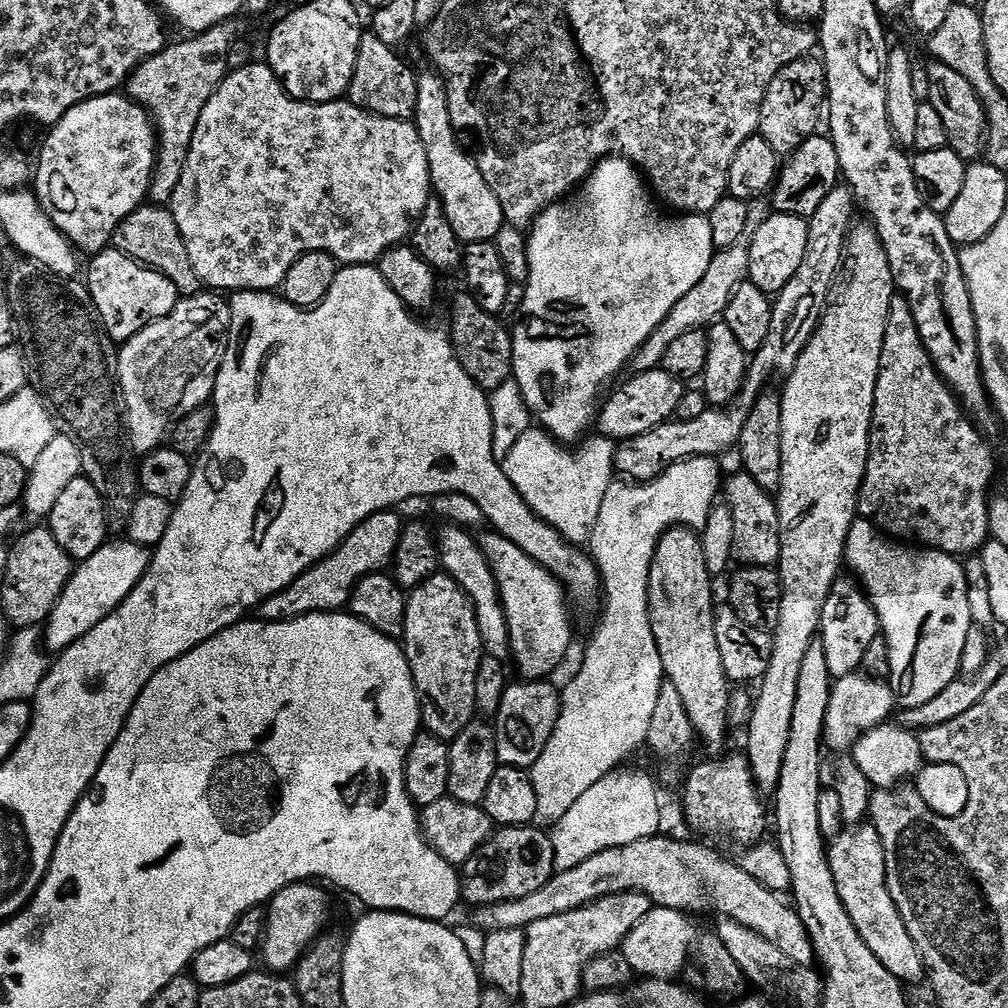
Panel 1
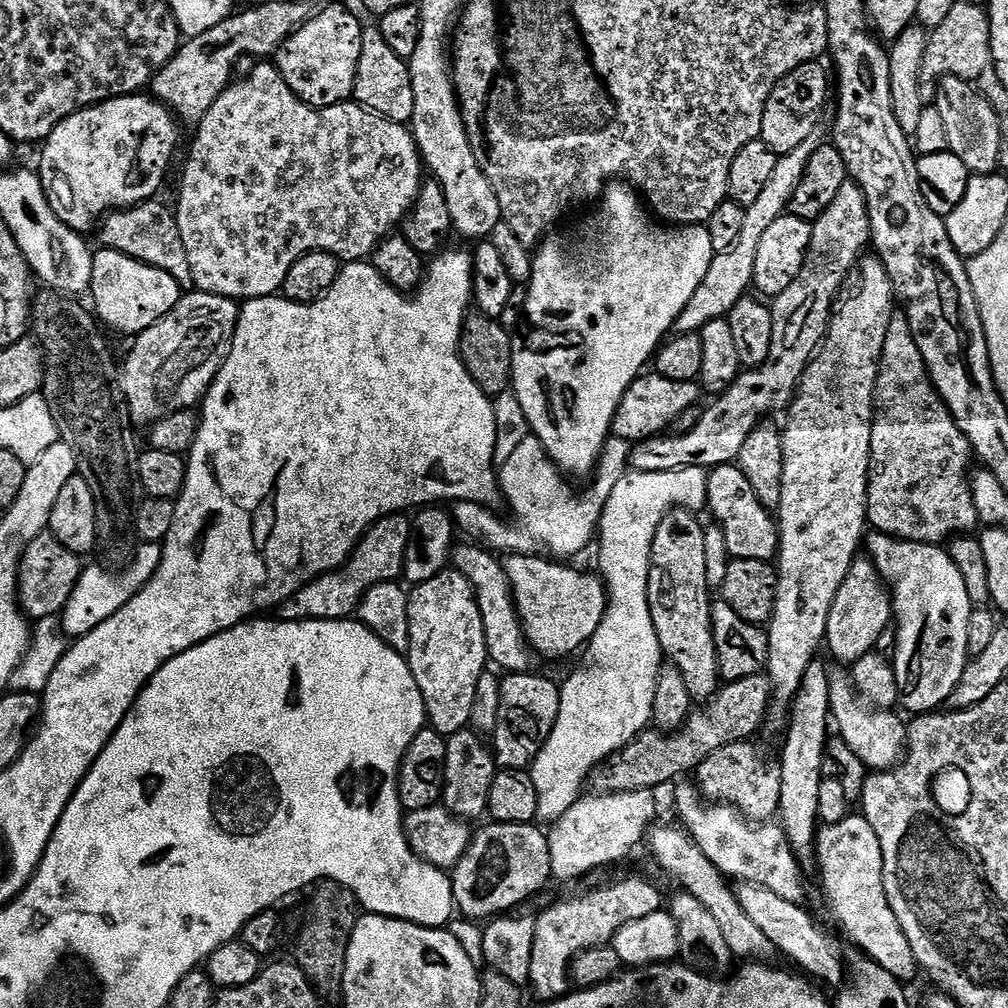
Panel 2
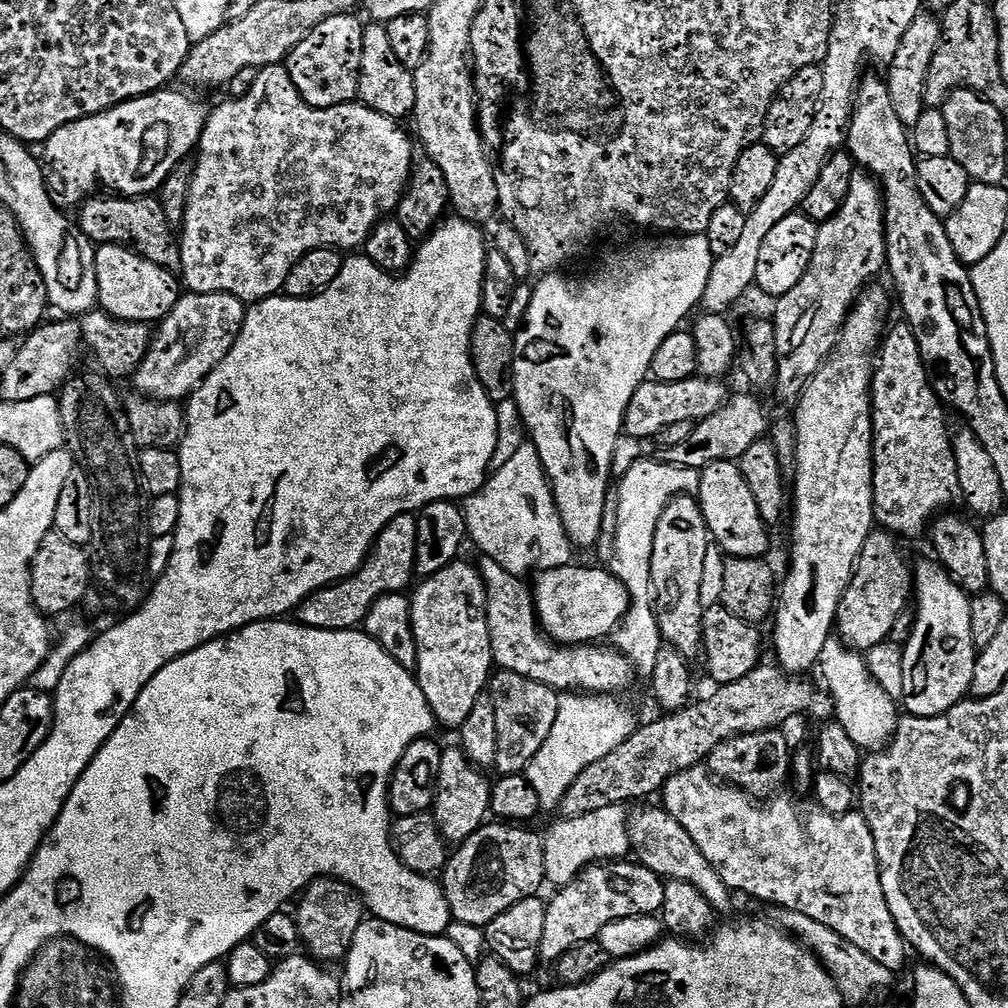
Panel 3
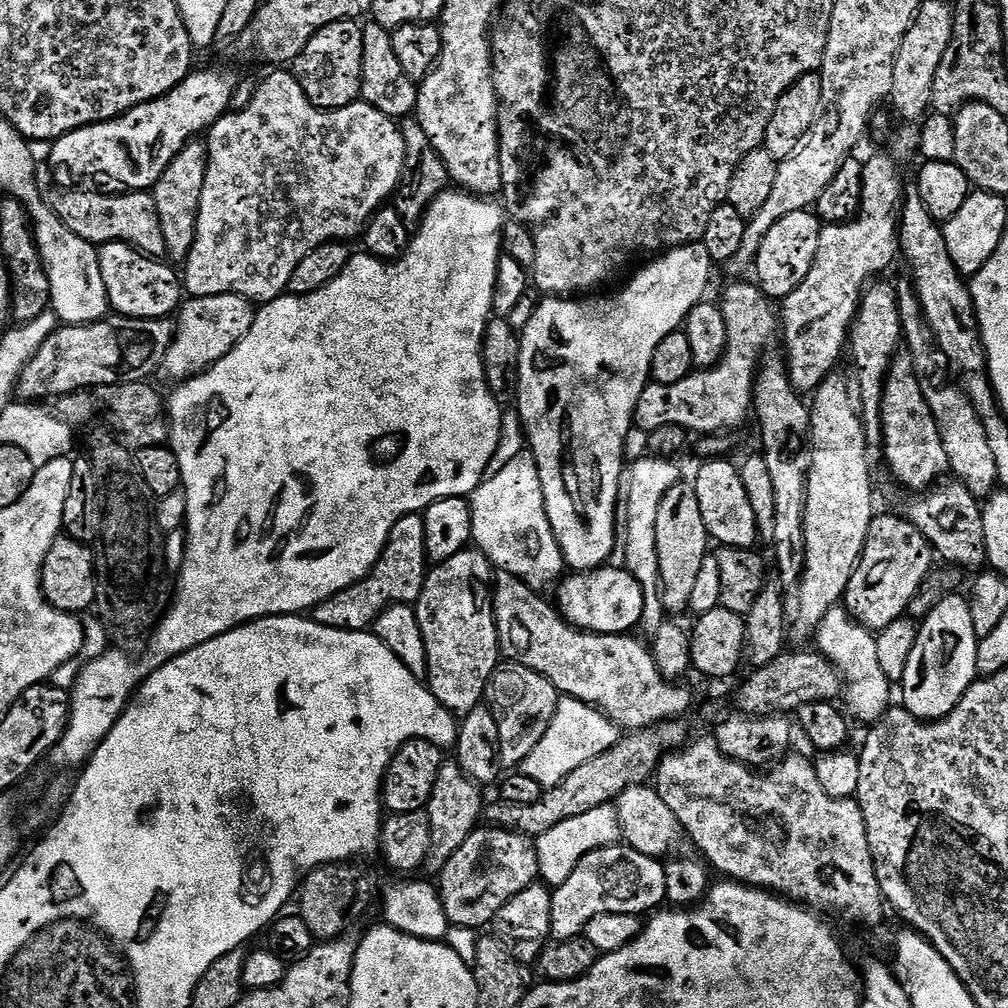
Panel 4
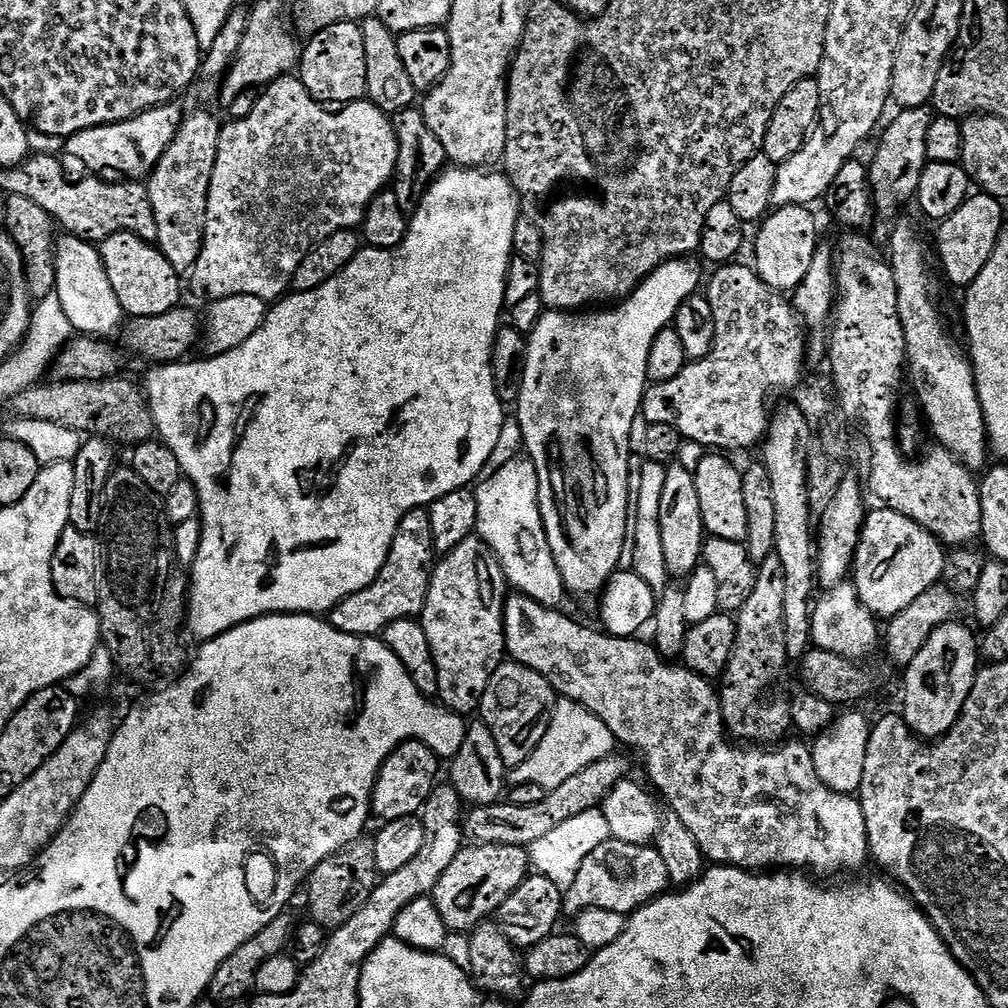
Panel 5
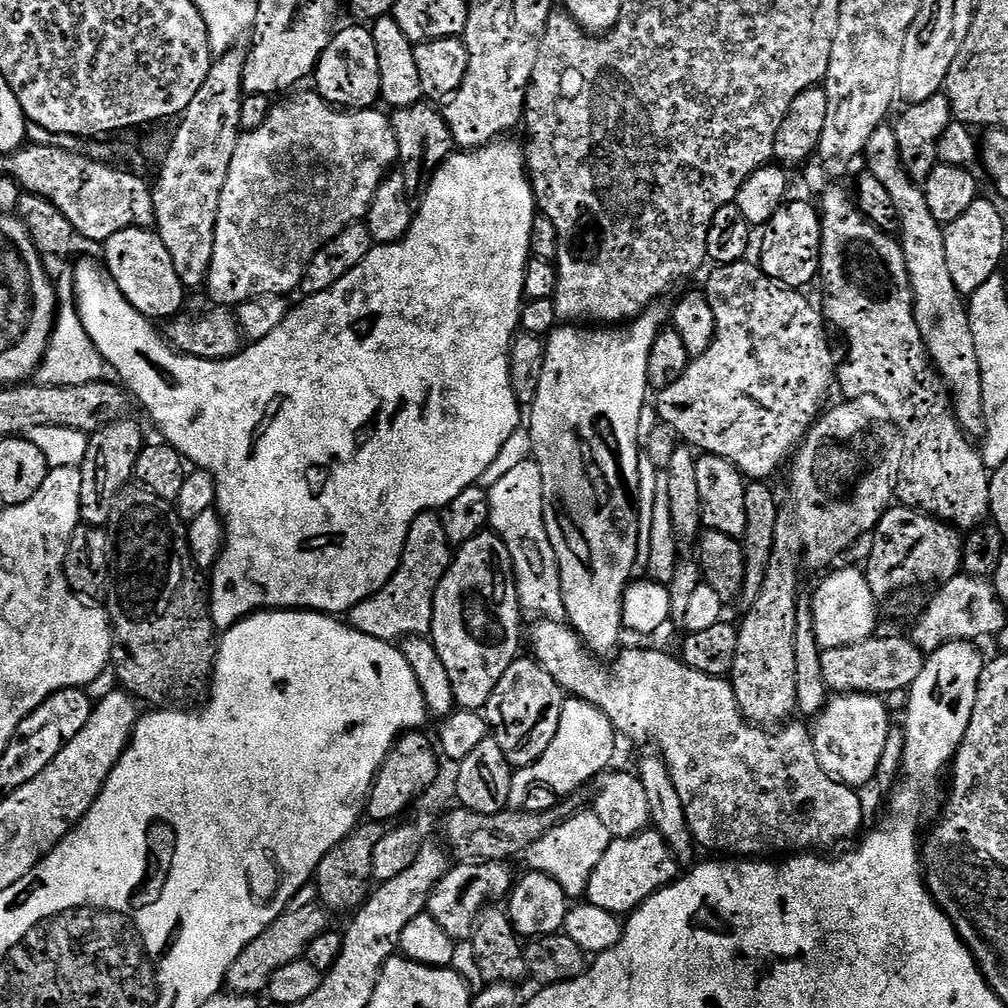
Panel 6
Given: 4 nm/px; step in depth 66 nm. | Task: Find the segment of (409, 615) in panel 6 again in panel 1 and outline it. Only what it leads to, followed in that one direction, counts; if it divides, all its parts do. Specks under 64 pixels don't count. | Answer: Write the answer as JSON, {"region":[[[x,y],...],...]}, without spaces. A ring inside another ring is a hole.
{"region":[[[389,510],[370,514],[347,538],[324,560],[306,570],[294,583],[278,594],[266,598],[260,604],[258,616],[261,620],[293,620],[315,612],[339,612],[348,608],[348,599],[357,582],[372,572],[384,572],[398,550],[398,538],[405,521],[400,520],[399,511]]]}

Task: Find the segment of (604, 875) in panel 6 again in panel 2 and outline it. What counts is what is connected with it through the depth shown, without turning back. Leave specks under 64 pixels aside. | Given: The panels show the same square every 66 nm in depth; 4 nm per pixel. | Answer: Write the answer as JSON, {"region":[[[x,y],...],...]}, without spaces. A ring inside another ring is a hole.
{"region":[[[628,876],[617,884],[604,884],[601,888],[592,888],[581,896],[572,896],[569,900],[560,900],[552,904],[541,916],[535,917],[534,950],[530,954],[530,978],[528,984],[532,992],[541,1002],[556,1000],[566,996],[570,991],[570,965],[576,953],[585,952],[587,948],[597,948],[599,944],[608,944],[616,932],[626,926],[626,922],[646,918],[650,914],[661,911],[660,892],[648,880],[640,876]]]}

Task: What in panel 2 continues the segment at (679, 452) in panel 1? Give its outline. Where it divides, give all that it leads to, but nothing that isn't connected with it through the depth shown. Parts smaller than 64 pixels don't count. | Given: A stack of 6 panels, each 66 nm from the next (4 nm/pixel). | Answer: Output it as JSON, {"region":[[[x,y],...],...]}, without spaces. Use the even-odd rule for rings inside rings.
{"region":[[[849,178],[848,181],[838,189],[838,194],[834,197],[834,202],[830,202],[830,206],[826,206],[826,210],[822,210],[822,214],[816,217],[812,224],[810,246],[808,247],[808,253],[806,254],[804,265],[798,274],[798,278],[794,278],[794,282],[790,282],[790,286],[786,286],[786,290],[782,290],[782,294],[771,301],[770,307],[773,316],[773,340],[770,342],[769,357],[766,358],[764,364],[760,367],[749,367],[747,370],[741,371],[740,377],[738,377],[728,389],[719,393],[719,395],[715,397],[716,404],[712,404],[709,408],[707,406],[703,409],[701,417],[698,420],[698,424],[694,426],[692,430],[687,430],[686,433],[651,436],[649,440],[641,440],[633,443],[632,455],[630,457],[631,467],[638,472],[665,472],[666,470],[674,470],[675,468],[702,468],[705,470],[711,470],[719,466],[719,464],[731,464],[739,461],[740,451],[742,450],[743,444],[746,443],[746,438],[749,436],[750,430],[754,430],[754,426],[759,424],[760,421],[765,419],[769,414],[772,414],[772,411],[774,411],[775,408],[781,408],[781,410],[787,409],[789,405],[791,405],[792,401],[796,399],[796,390],[800,386],[800,380],[804,377],[804,372],[808,368],[808,364],[812,361],[812,357],[819,352],[820,346],[824,342],[824,335],[828,332],[828,319],[832,317],[832,306],[836,303],[836,296],[840,293],[841,288],[843,288],[844,281],[847,280],[852,269],[855,268],[856,261],[865,255],[871,238],[872,227],[870,226],[870,218],[868,217],[866,198],[862,194],[860,185],[857,184],[855,180]]]}

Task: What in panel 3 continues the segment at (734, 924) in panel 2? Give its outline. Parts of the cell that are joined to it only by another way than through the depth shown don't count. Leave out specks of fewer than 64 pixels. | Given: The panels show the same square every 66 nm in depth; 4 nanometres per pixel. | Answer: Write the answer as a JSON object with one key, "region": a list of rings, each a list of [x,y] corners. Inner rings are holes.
{"region":[[[663,807],[644,808],[641,812],[633,811],[629,815],[628,843],[634,856],[636,852],[635,859],[657,872],[661,878],[682,880],[698,886],[706,902],[710,902],[717,913],[724,912],[731,906],[733,893],[726,882],[718,878],[718,870],[714,870],[714,866],[710,866],[710,862],[702,858],[702,850],[694,846],[694,838],[690,838],[690,834],[686,834],[686,830],[682,830],[682,826],[678,826],[676,819],[664,811]]]}

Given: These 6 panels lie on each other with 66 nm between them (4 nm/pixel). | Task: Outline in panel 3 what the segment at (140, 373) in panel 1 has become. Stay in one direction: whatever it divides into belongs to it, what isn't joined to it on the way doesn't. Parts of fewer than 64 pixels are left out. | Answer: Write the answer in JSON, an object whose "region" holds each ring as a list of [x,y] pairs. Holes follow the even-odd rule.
{"region":[[[225,292],[181,295],[174,310],[155,329],[146,358],[134,377],[135,391],[150,400],[180,402],[191,396],[226,358],[244,325],[245,311],[245,301]]]}

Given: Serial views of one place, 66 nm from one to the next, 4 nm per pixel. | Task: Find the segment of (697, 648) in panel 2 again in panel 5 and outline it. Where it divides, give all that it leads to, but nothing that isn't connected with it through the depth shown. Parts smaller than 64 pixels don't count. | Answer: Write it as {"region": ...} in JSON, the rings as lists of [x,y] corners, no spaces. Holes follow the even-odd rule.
{"region":[[[672,462],[666,468],[666,486],[660,503],[660,533],[662,554],[668,567],[668,576],[687,578],[701,567],[706,533],[702,522],[702,506],[698,502],[696,478],[691,467]]]}

